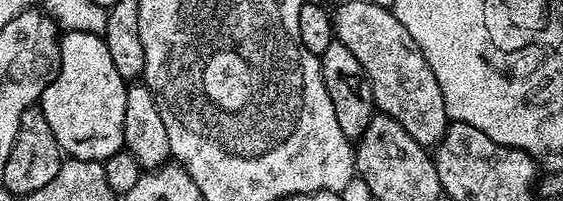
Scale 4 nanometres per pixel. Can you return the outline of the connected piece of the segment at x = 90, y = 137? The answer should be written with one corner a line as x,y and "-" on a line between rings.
65,32
60,37
55,75
43,90
39,107
66,157
104,162
122,151
126,87
127,81
119,78
119,70
111,63
111,54
98,33

